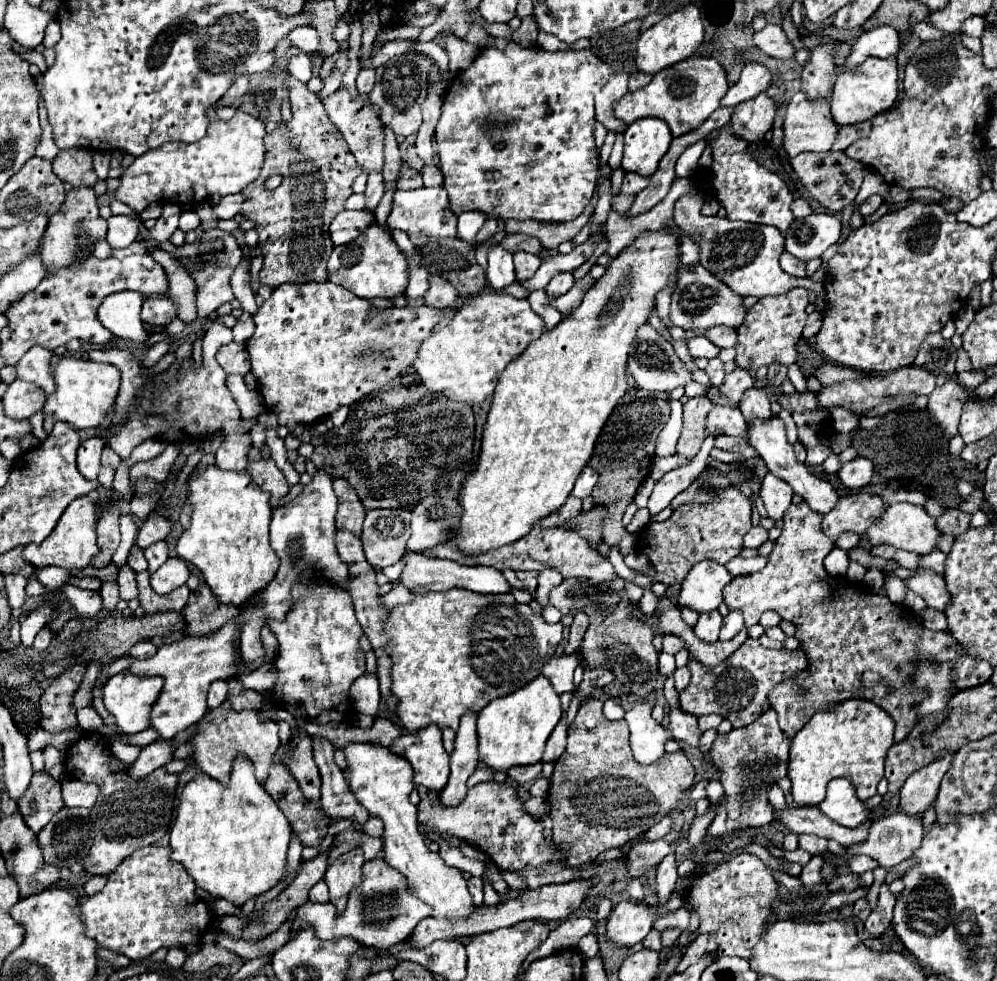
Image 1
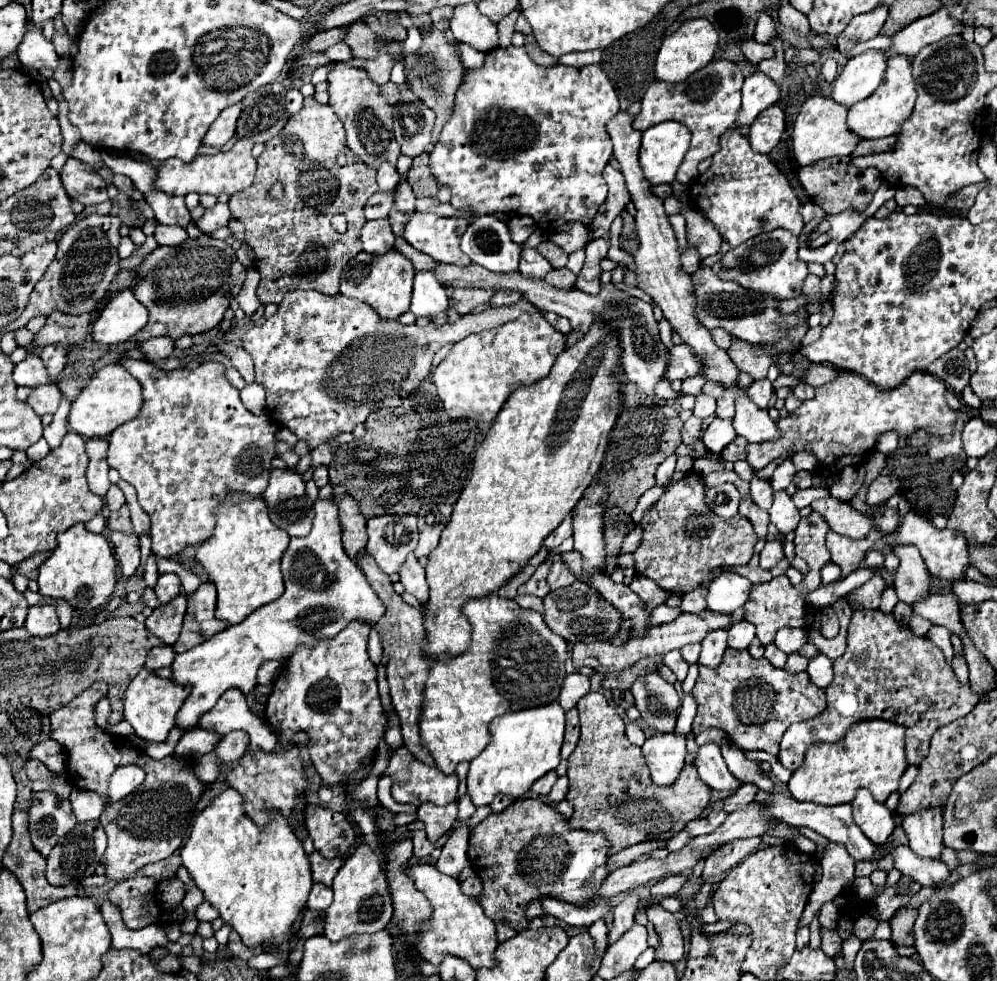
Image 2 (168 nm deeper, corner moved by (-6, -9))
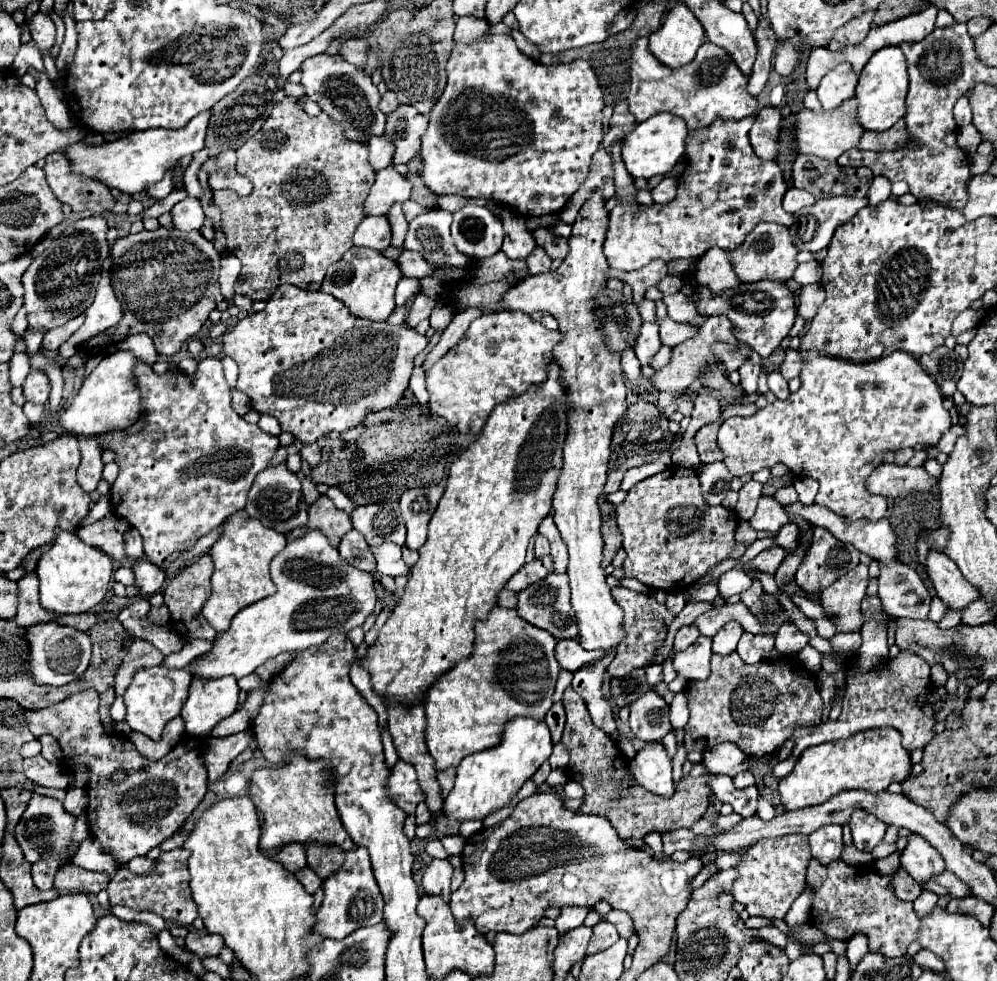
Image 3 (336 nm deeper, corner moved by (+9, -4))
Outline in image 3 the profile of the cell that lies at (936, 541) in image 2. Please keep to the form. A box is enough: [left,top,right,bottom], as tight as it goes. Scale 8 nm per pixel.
[925,548,979,610]

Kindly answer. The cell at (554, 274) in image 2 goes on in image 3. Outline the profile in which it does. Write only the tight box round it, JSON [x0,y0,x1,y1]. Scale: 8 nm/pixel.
[527,248,551,276]

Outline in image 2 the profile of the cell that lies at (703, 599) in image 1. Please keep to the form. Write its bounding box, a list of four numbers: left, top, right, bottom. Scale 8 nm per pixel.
[708,573,752,613]

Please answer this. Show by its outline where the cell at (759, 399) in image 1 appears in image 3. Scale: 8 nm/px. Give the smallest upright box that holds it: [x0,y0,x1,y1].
[739,362,761,394]

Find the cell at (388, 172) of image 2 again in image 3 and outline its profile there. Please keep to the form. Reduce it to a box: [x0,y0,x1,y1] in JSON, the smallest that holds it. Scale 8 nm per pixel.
[369,136,393,170]

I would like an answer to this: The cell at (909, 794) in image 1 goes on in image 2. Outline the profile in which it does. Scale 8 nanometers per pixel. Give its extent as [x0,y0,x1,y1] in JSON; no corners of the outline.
[902,807,942,859]

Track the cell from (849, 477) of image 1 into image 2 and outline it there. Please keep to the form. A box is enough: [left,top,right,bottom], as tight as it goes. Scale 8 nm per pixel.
[866,475,900,505]

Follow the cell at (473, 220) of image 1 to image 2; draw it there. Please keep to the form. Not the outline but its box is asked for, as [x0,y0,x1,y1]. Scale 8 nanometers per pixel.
[462,215,548,273]

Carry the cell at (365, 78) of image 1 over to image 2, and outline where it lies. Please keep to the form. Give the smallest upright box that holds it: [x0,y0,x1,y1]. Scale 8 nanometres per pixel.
[382,83,402,105]

